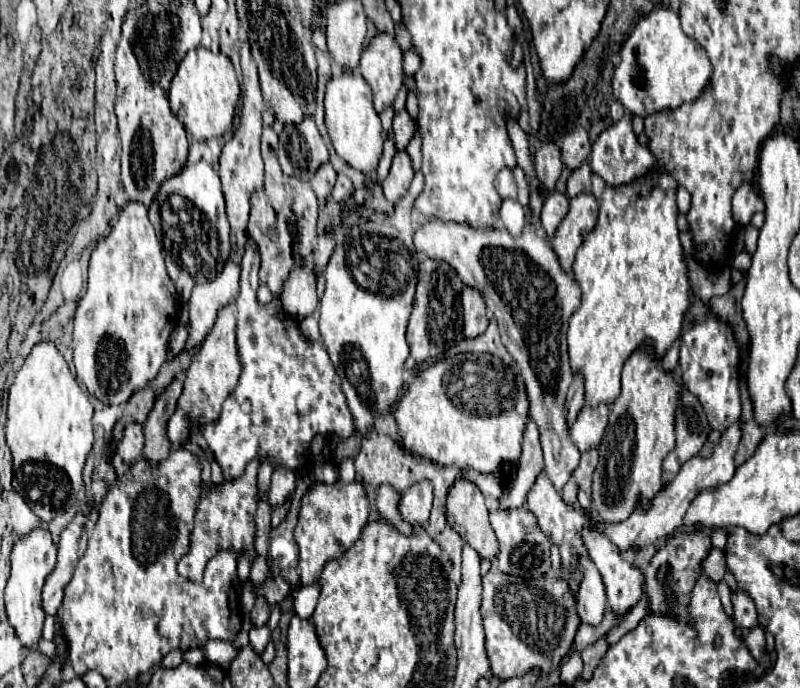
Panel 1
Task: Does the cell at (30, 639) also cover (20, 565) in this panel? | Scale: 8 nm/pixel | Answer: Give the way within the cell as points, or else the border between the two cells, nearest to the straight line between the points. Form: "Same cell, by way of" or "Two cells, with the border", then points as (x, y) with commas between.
Same cell, by way of (29, 620)

